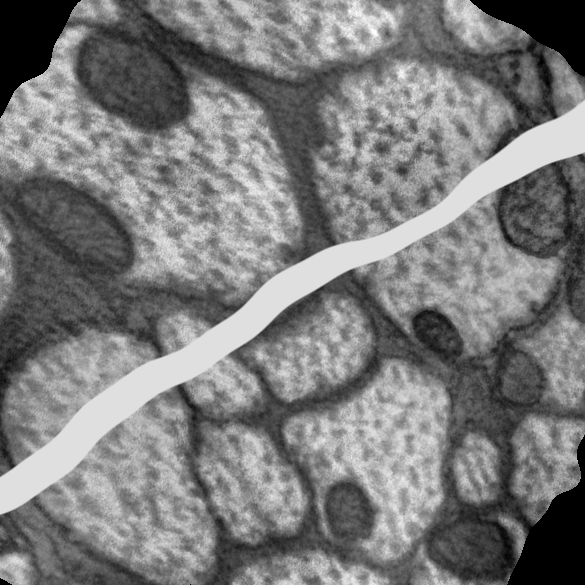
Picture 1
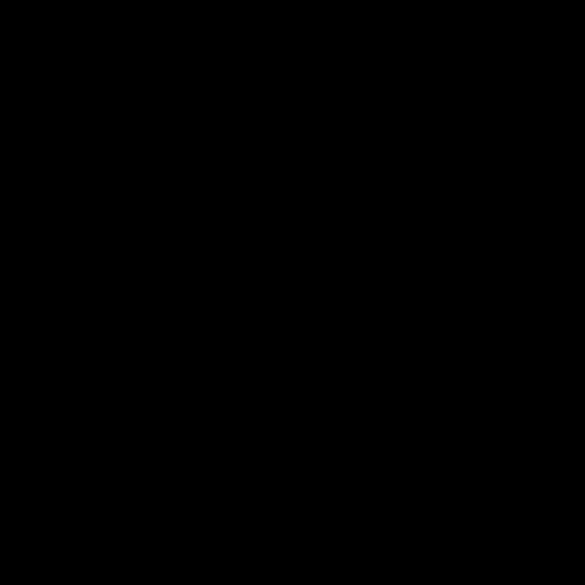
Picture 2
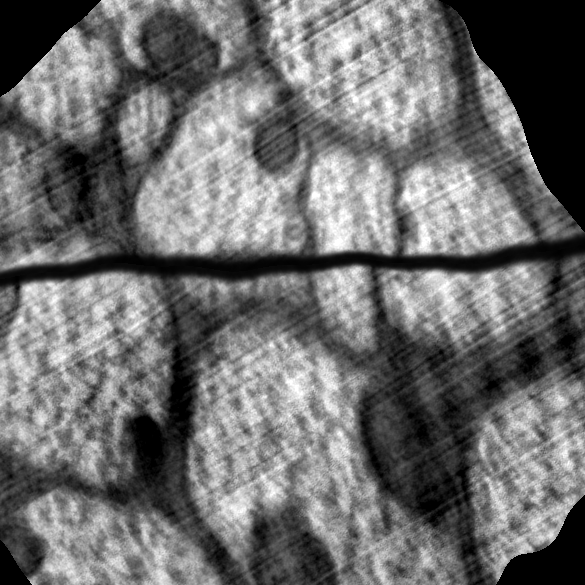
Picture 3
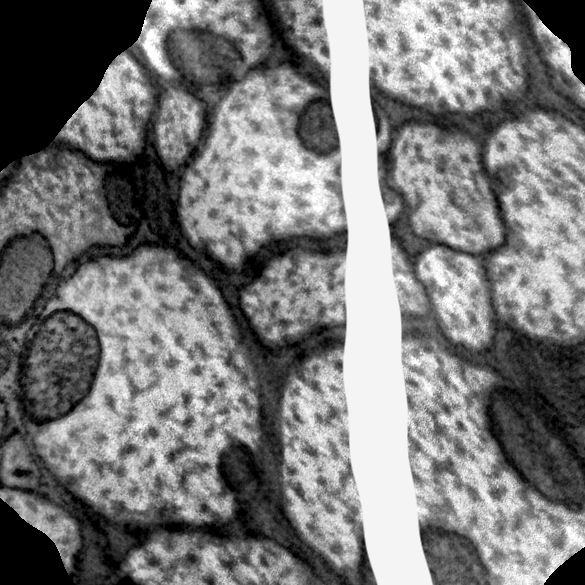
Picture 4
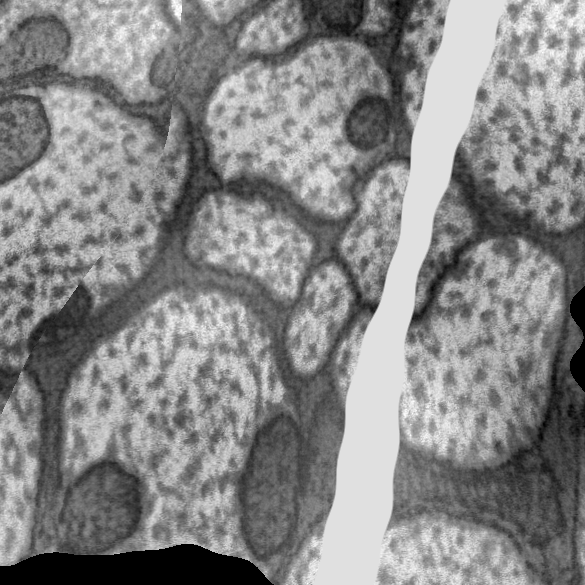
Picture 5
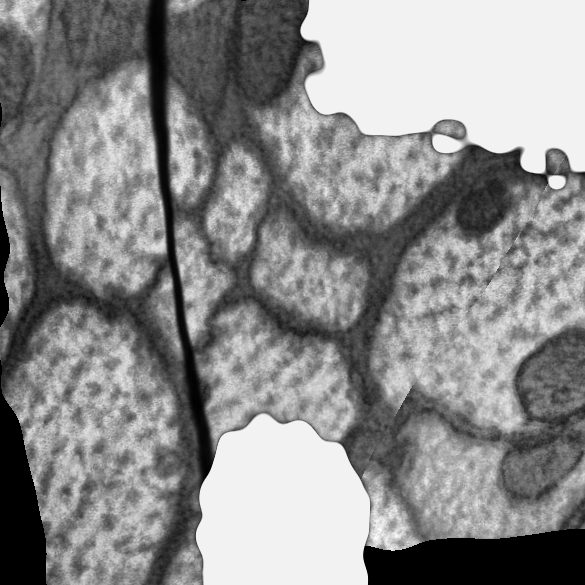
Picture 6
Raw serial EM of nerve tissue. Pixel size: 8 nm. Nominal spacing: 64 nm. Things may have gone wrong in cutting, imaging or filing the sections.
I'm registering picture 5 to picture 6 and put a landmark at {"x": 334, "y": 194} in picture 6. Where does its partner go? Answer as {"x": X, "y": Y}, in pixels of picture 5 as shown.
{"x": 220, "y": 332}

